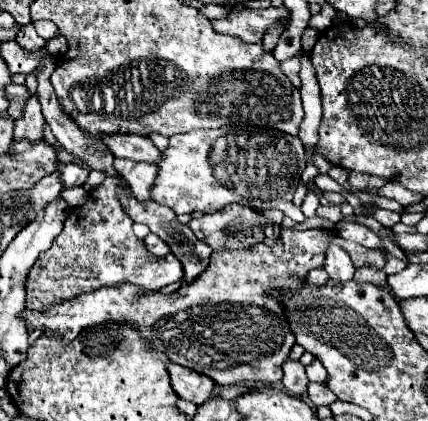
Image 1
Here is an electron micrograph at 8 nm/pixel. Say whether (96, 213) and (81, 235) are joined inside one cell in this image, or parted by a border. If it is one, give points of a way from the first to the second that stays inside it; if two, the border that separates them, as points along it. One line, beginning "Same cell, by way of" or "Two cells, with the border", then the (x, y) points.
Same cell, by way of (86, 223)

